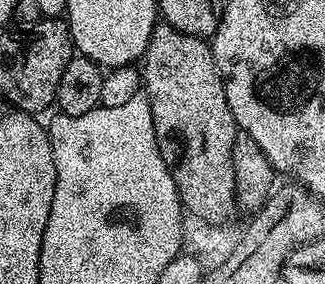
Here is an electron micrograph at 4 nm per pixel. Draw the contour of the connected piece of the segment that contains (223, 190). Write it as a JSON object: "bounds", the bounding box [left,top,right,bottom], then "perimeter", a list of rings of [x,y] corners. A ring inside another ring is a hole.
{"bounds":[141,22,238,224],"perimeter":[[[166,22],[156,23],[149,38],[147,53],[141,61],[141,84],[153,110],[153,128],[158,148],[178,188],[184,209],[198,221],[209,224],[229,224],[238,213],[233,174],[233,144],[237,125],[225,98],[223,77],[217,70],[210,43],[202,36],[187,36]]]}

